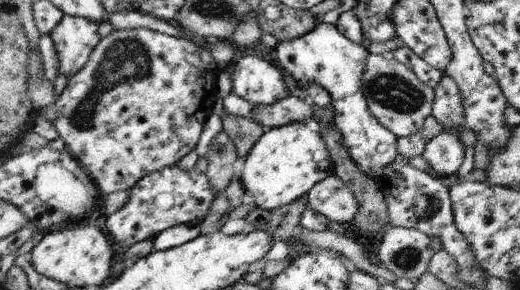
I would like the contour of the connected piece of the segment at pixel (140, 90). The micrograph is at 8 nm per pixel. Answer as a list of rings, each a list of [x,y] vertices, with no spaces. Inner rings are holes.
[[[145,27],[123,31],[114,30],[100,43],[100,46],[95,50],[95,54],[91,56],[91,61],[87,64],[87,67],[71,77],[70,84],[61,95],[58,104],[43,112],[46,113],[47,119],[54,123],[54,126],[58,129],[61,138],[67,144],[67,149],[91,173],[92,180],[95,181],[97,187],[102,193],[110,196],[118,191],[135,189],[142,179],[152,173],[161,171],[164,167],[178,164],[186,153],[190,153],[196,147],[196,143],[200,139],[200,133],[202,133],[202,127],[206,124],[206,119],[210,117],[210,113],[213,113],[212,105],[218,99],[218,73],[221,73],[221,70],[218,64],[215,63],[214,56],[211,55],[210,51],[196,45],[196,43],[182,38],[170,37],[170,35],[160,33],[160,31],[152,31],[152,29]]]

